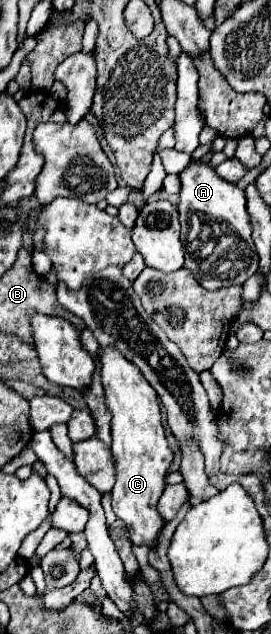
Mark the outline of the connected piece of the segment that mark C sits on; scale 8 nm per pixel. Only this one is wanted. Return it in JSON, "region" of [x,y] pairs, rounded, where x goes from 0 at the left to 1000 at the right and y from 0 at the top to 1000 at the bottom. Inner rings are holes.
{"region":[[[373,554],[373,604],[410,648],[410,715],[432,724],[432,762],[410,774],[417,806],[476,834],[491,860],[542,860],[572,866],[579,847],[609,831],[579,806],[587,784],[616,765],[616,749],[638,730],[638,711],[616,702],[609,677],[594,670],[594,648],[572,614],[513,591],[491,573],[469,573],[439,554]]]}

